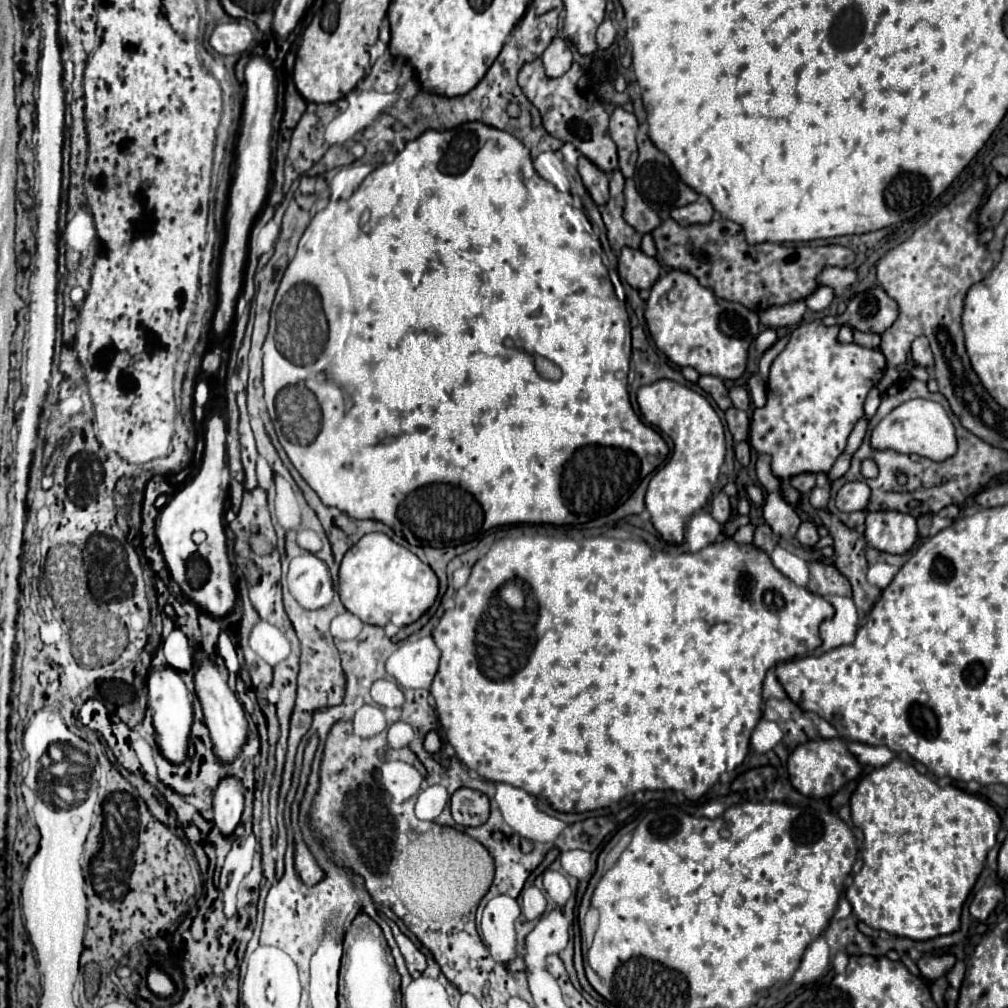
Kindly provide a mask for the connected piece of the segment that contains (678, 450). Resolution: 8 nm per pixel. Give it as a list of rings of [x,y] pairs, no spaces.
[[[658,380],[654,384],[642,386],[638,390],[638,406],[644,420],[668,434],[674,442],[672,458],[652,476],[648,484],[644,498],[646,510],[650,512],[652,526],[664,542],[682,544],[686,520],[708,502],[712,486],[718,480],[726,454],[724,428],[718,414],[704,396],[674,380]]]

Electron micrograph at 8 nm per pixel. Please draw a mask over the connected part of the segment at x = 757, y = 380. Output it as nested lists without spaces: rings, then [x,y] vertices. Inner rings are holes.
[[[756,374],[748,380],[748,386],[750,386],[750,396],[752,396],[752,402],[756,408],[762,408],[766,404],[766,390],[764,390],[764,382],[762,378]]]

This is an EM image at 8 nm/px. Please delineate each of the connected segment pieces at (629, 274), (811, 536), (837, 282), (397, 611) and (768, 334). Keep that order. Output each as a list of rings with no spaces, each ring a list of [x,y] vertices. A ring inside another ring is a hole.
[[[624,248],[618,258],[618,274],[636,290],[650,290],[660,278],[660,264],[642,250]]]
[[[802,522],[800,528],[798,528],[798,534],[796,534],[796,540],[802,546],[816,546],[816,542],[820,540],[820,536],[816,532],[816,526],[812,522]]]
[[[826,268],[820,274],[818,282],[822,286],[830,286],[834,290],[834,296],[840,298],[846,292],[846,288],[856,282],[856,278],[858,278],[858,272],[852,268]]]
[[[372,532],[344,554],[338,592],[346,610],[366,624],[386,626],[394,622],[396,626],[408,626],[434,604],[438,596],[438,578],[416,554],[396,544],[386,534]]]
[[[768,328],[755,338],[756,349],[769,349],[778,340],[777,332],[773,328]]]

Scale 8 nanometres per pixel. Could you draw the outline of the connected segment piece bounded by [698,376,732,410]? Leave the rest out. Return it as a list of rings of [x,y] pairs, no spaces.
[[[700,376],[698,386],[712,396],[712,400],[718,404],[720,410],[726,410],[726,408],[732,406],[732,402],[730,402],[730,398],[728,398],[728,388],[726,388],[726,384],[724,384],[720,378]]]

